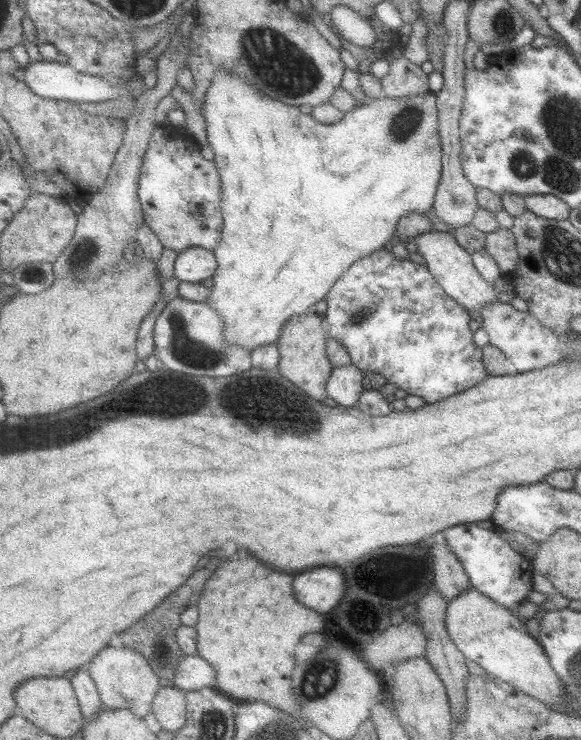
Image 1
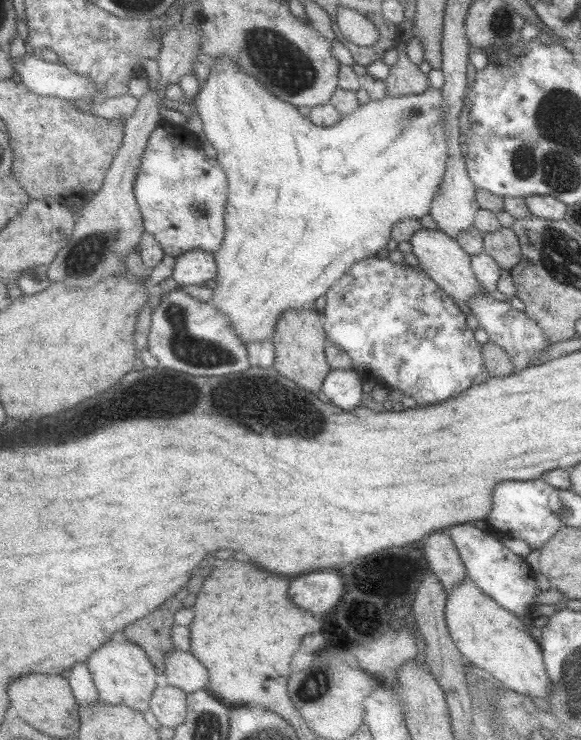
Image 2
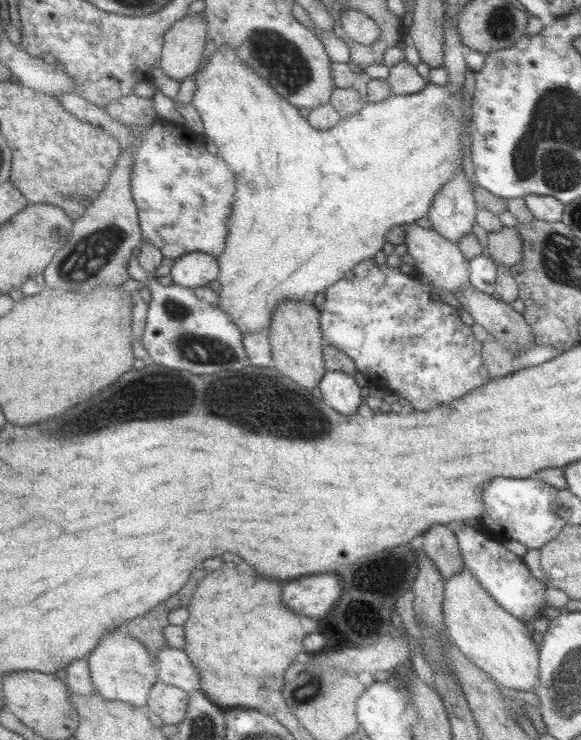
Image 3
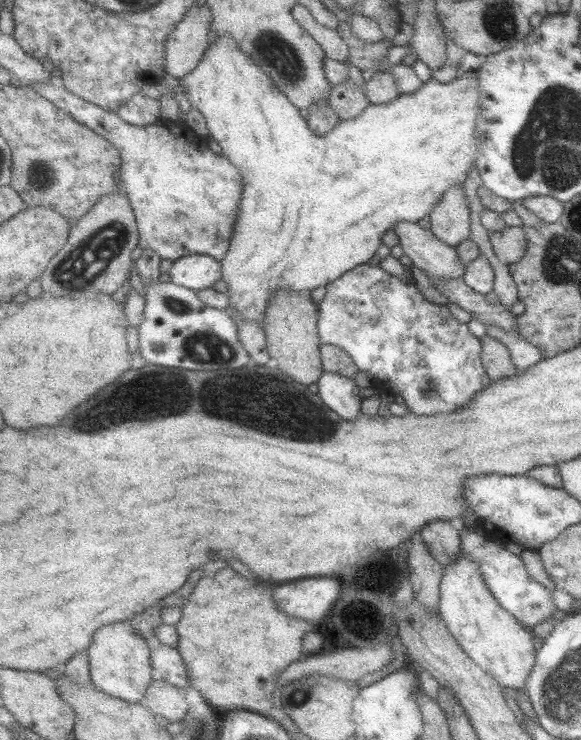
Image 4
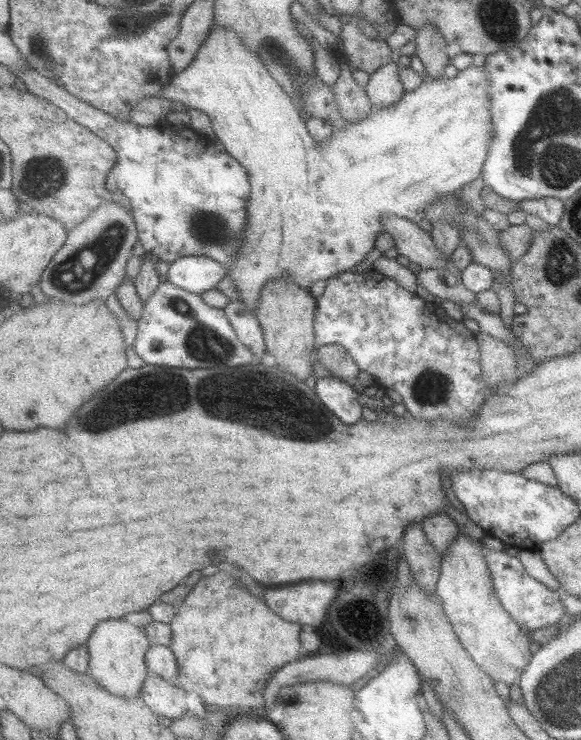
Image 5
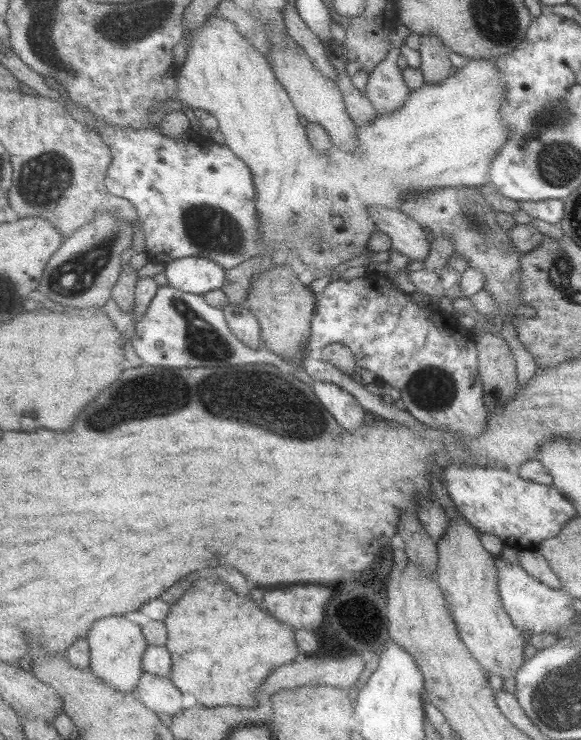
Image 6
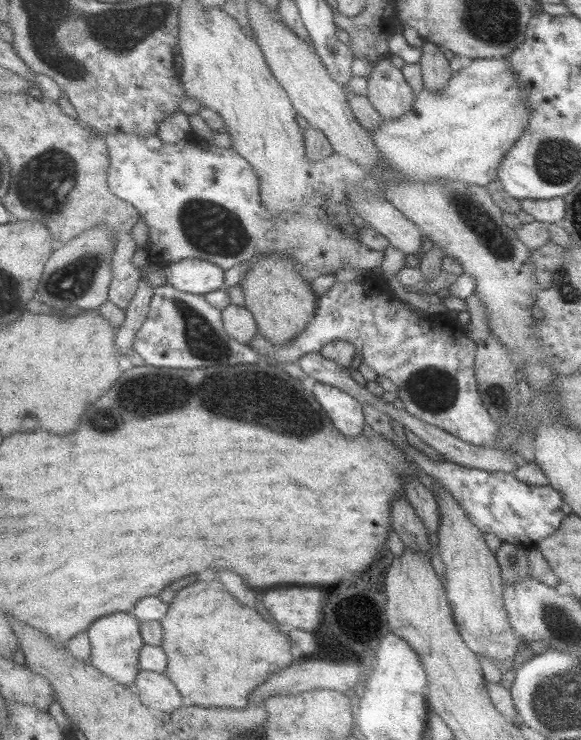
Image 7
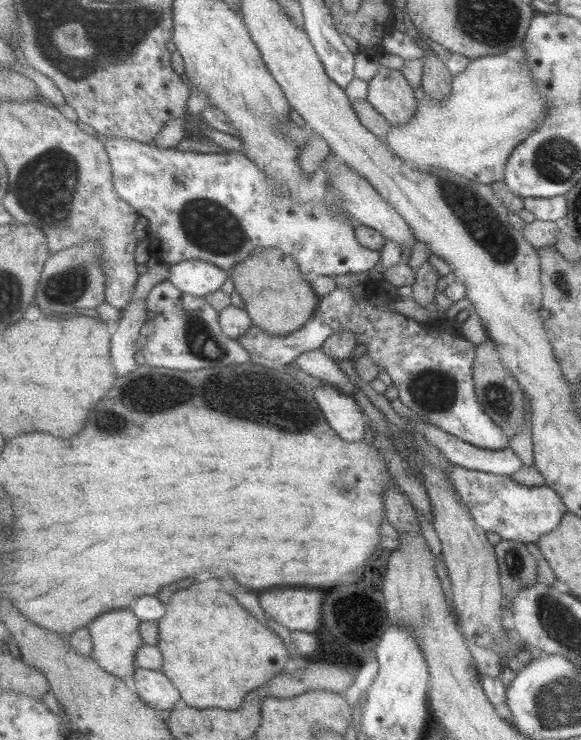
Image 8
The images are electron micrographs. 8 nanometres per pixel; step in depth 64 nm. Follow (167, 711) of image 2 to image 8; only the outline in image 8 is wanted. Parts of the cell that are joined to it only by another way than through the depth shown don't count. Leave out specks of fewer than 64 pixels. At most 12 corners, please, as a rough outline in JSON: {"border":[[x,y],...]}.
{"border":[[138,667],[131,684],[153,708],[182,699],[162,670]]}

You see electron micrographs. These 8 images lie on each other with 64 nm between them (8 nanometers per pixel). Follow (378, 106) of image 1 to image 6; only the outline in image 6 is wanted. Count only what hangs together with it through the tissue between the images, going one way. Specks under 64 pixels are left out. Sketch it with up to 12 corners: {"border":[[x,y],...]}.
{"border":[[217,12],[175,100],[253,171],[267,256],[360,256],[373,205],[488,187],[490,58],[316,152],[269,59]]}

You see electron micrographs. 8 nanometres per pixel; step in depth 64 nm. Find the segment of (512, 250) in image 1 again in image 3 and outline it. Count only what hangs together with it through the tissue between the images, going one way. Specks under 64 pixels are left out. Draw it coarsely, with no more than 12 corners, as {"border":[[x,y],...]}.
{"border":[[515,227],[487,233],[493,260],[508,267],[522,257],[522,240]]}

